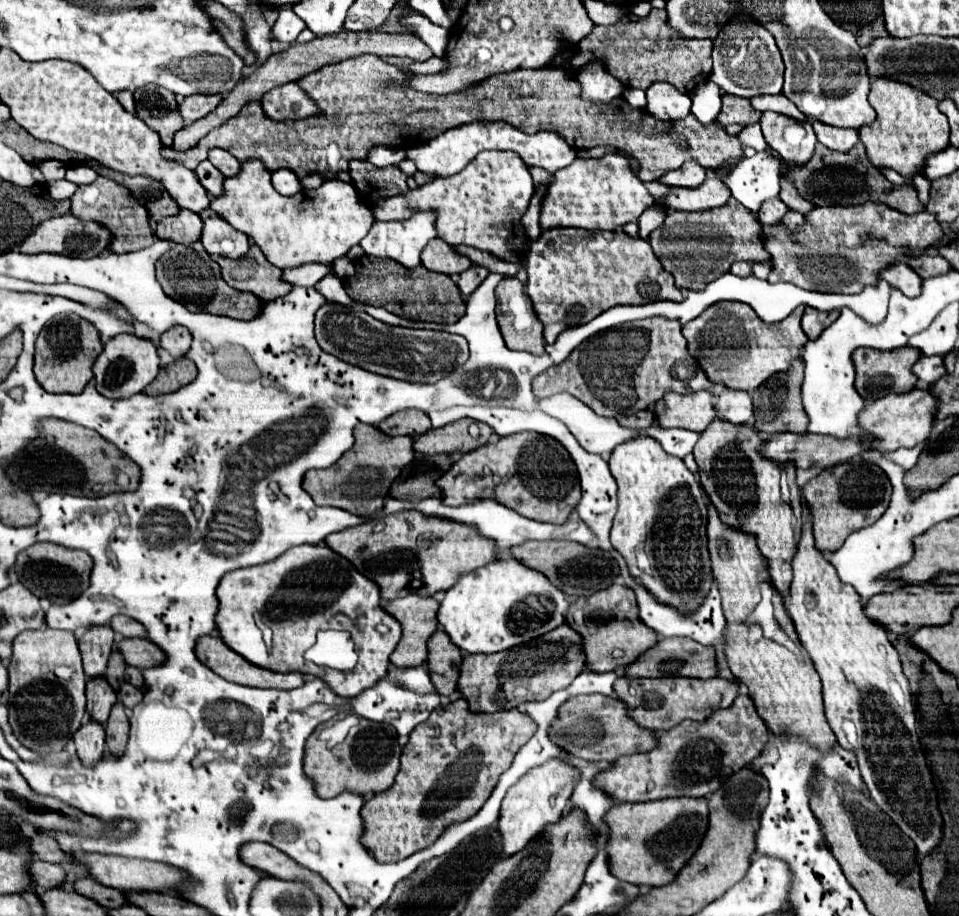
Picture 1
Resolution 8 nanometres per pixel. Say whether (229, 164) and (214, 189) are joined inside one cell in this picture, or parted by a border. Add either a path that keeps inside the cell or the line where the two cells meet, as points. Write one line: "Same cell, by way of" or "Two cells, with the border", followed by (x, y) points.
Two cells, with the border (207, 158), (225, 178)

